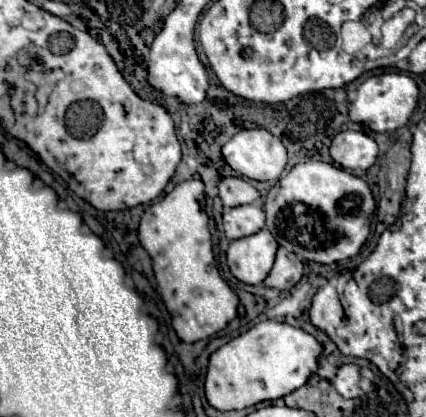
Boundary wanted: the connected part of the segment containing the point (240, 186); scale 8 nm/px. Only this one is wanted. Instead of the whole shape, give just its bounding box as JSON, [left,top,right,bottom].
[219,177,259,207]

